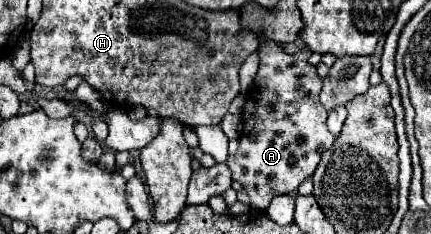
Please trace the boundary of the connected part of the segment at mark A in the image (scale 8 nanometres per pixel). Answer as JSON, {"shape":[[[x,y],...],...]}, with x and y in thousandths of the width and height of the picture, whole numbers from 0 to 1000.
{"shape":[[[608,175],[599,201],[603,286],[589,372],[561,457],[561,577],[552,645],[529,671],[538,756],[580,842],[585,893],[617,893],[640,833],[664,833],[724,748],[742,662],[770,628],[780,585],[756,543],[761,474],[738,432],[747,338],[733,286],[696,261],[636,175]]]}

